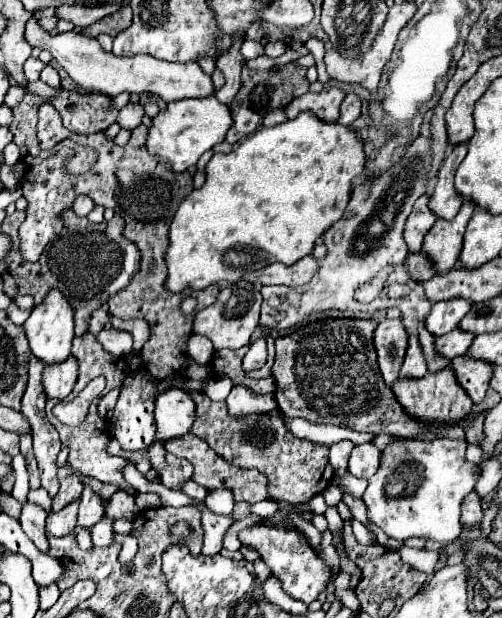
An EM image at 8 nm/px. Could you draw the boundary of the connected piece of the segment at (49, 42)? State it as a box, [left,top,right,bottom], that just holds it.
[25,18,215,102]

